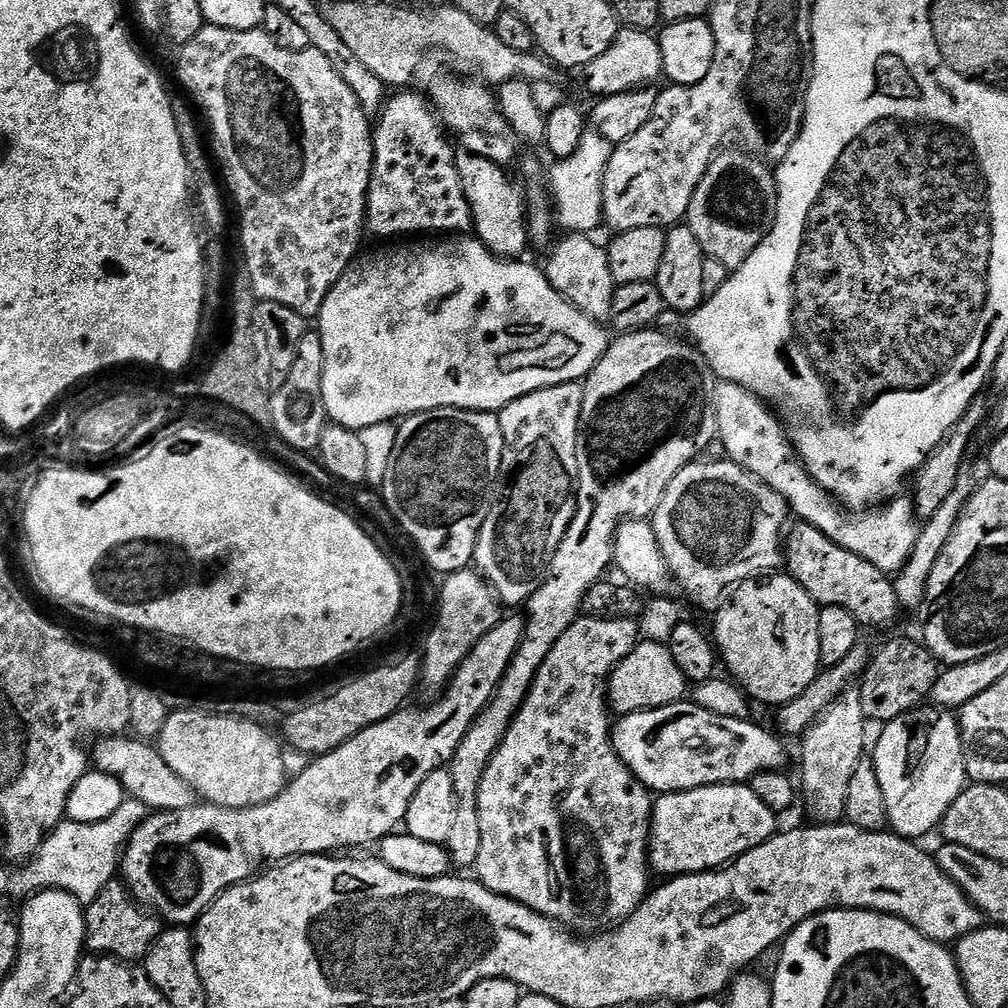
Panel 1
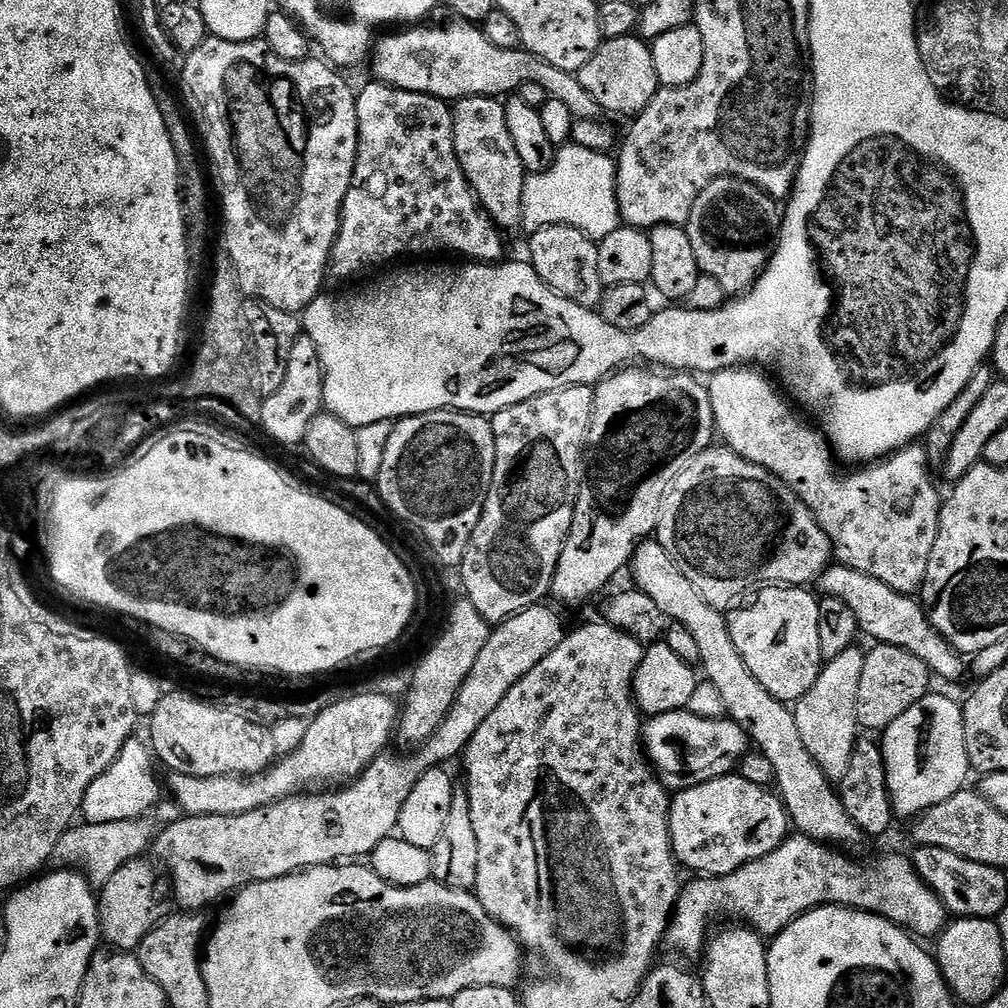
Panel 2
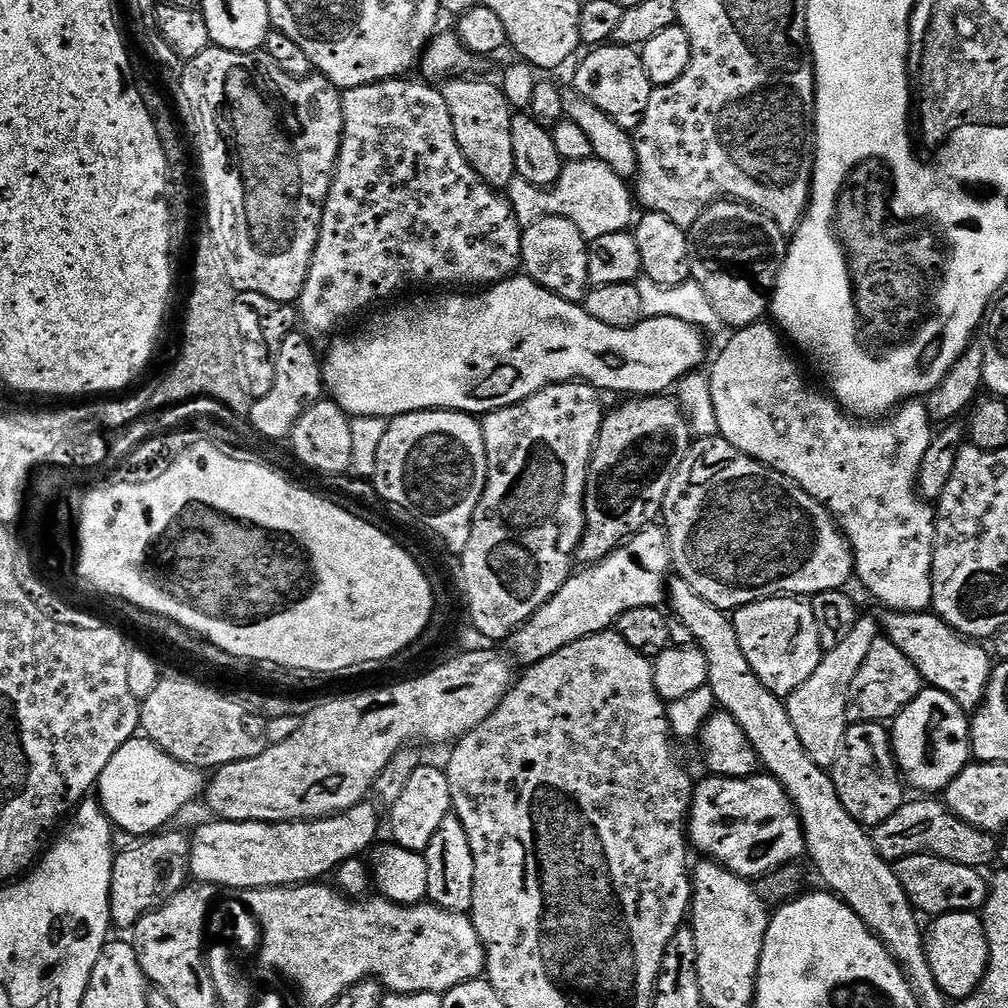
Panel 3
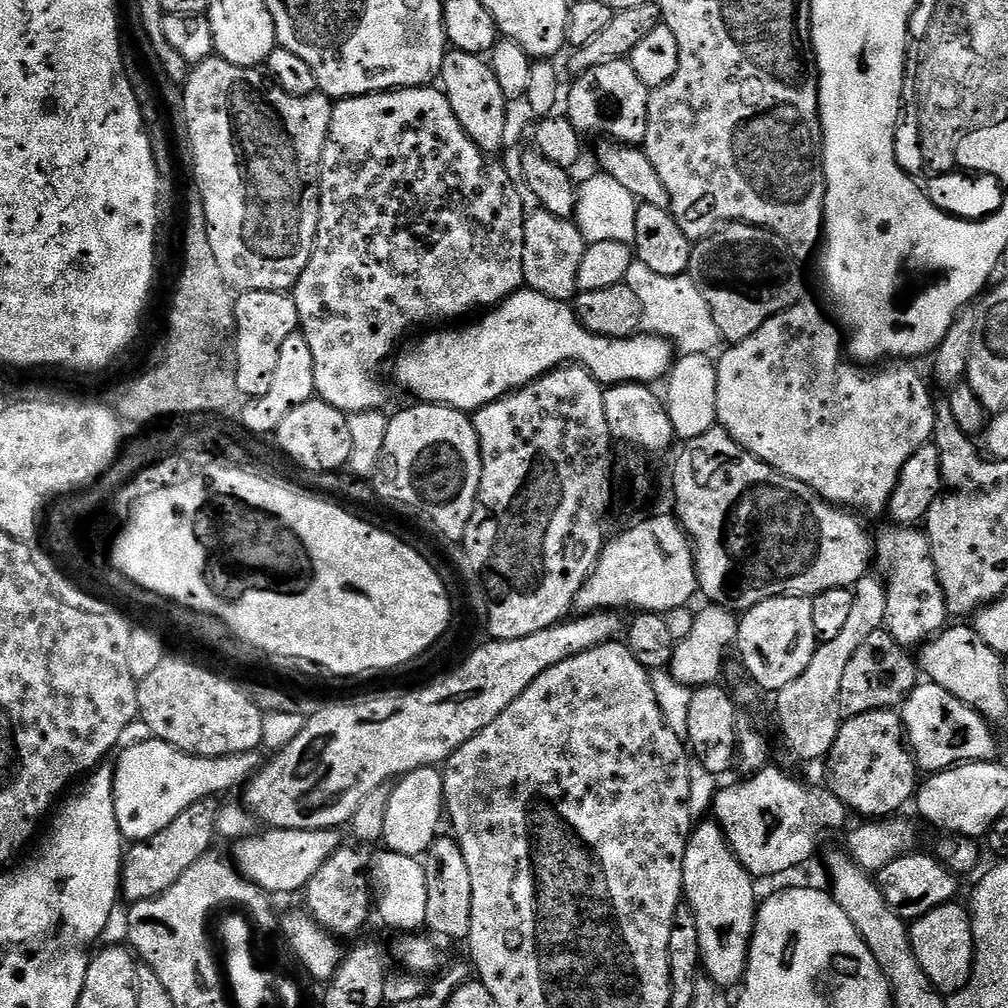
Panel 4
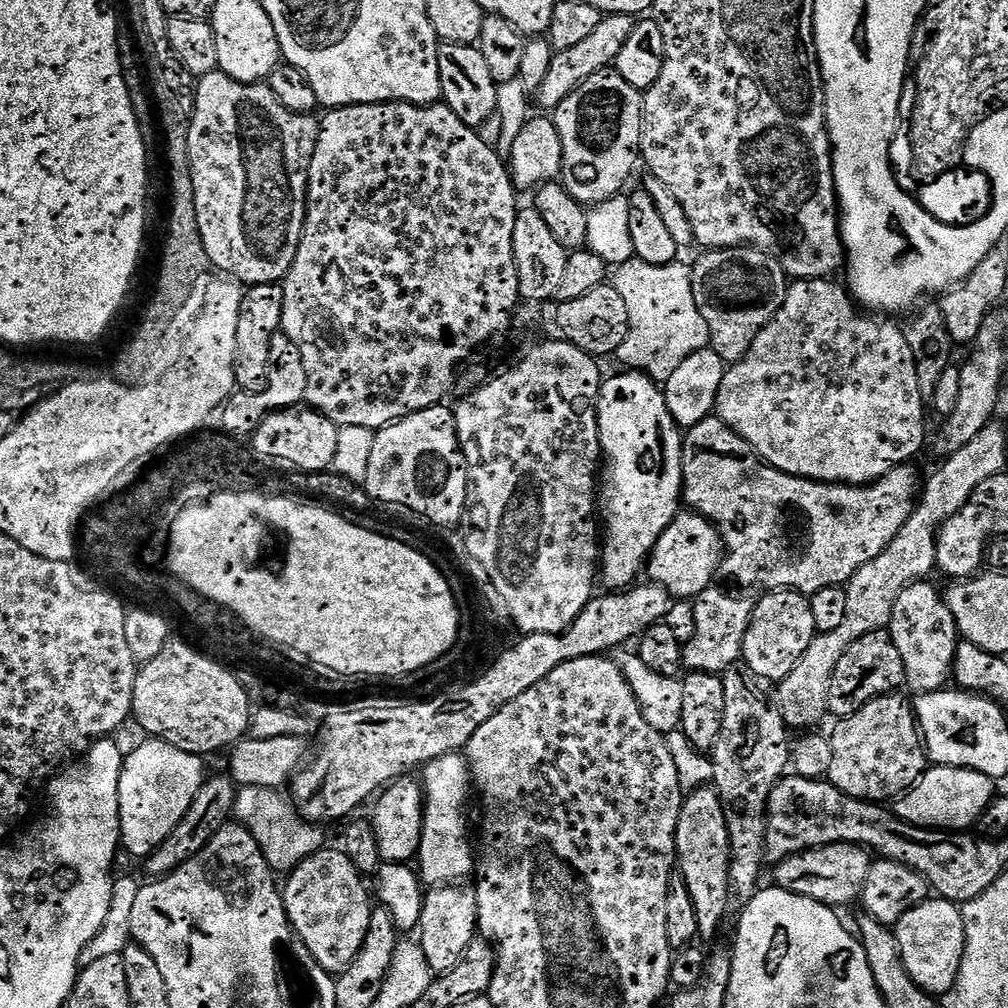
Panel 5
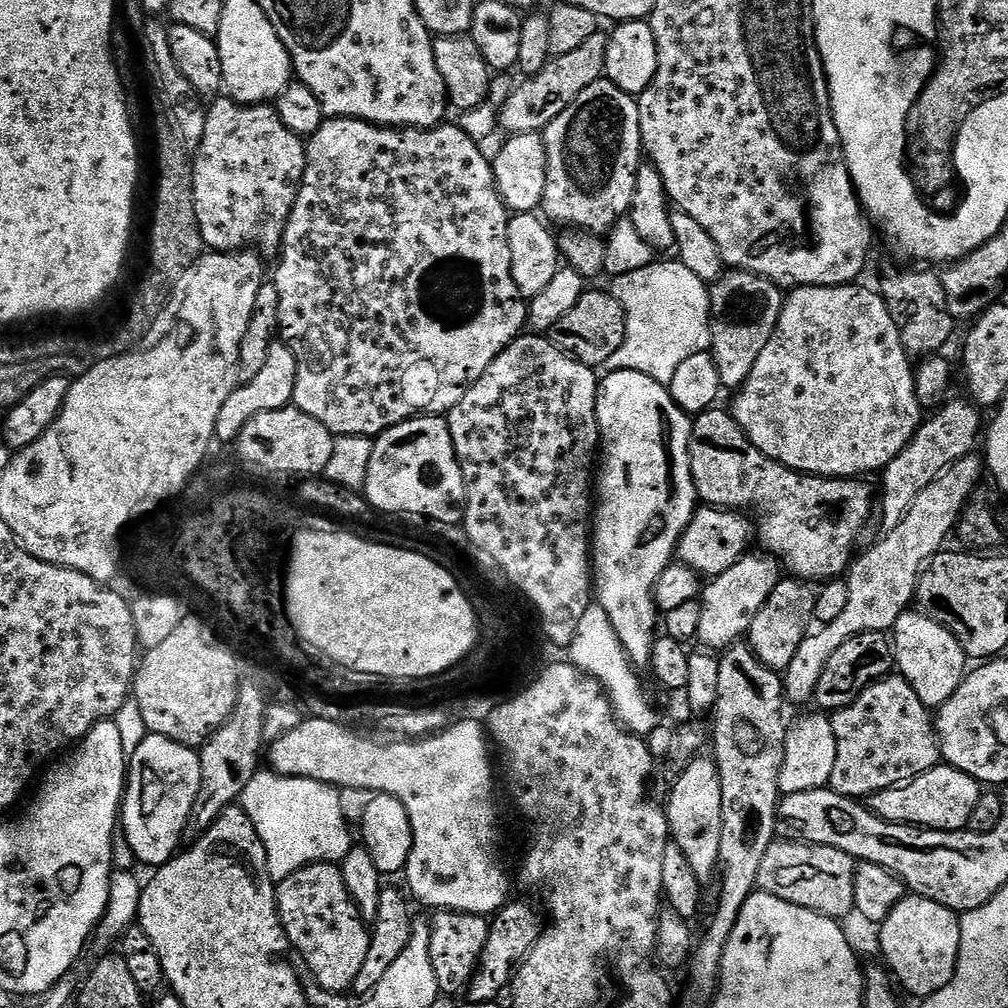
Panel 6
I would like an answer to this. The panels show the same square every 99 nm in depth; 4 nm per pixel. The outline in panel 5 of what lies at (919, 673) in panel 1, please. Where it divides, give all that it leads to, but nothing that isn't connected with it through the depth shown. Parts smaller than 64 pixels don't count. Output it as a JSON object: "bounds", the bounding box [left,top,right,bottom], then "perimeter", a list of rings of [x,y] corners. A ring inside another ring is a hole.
{"bounds":[828,630,906,718],"perimeter":[[[887,630],[871,632],[858,638],[858,642],[854,642],[844,651],[842,658],[838,658],[838,666],[834,666],[834,678],[830,678],[828,695],[829,713],[833,717],[843,718],[854,714],[874,698],[899,693],[906,684],[905,674],[902,654],[898,654],[898,646]]]}

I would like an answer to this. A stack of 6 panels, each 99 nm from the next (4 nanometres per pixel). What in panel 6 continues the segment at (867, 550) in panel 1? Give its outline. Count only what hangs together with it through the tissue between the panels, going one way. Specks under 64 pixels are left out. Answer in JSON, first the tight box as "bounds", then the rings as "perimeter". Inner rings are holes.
{"bounds":[730,283,970,710],"perimeter":[[[859,283],[839,284],[838,286],[806,286],[791,289],[784,297],[784,309],[778,318],[778,326],[774,334],[770,334],[770,342],[766,342],[762,354],[758,354],[758,362],[754,362],[754,370],[750,370],[750,378],[735,393],[736,401],[730,405],[740,429],[750,438],[750,442],[762,454],[776,460],[792,471],[809,476],[827,476],[829,478],[864,478],[867,472],[879,473],[887,464],[898,458],[901,450],[914,438],[914,434],[922,423],[922,409],[916,393],[916,373],[908,351],[902,346],[902,338],[898,334],[898,326],[894,326],[894,318],[880,297],[879,291],[859,288]],[[919,610],[903,612],[898,618],[894,629],[894,664],[929,710],[939,710],[954,698],[954,690],[958,690],[970,668],[969,657],[965,656],[958,638]]]}

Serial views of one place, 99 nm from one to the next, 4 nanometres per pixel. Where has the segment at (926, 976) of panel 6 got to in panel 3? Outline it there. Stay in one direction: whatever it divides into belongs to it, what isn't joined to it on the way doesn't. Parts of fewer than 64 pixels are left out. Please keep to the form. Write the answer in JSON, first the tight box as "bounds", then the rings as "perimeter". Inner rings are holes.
{"bounds":[924,912,990,1001],"perimeter":[[[947,912],[929,924],[932,925],[929,928],[927,925],[924,945],[930,970],[934,970],[934,982],[938,982],[949,1001],[970,998],[978,990],[990,962],[990,946],[986,942],[983,919],[976,912]]]}

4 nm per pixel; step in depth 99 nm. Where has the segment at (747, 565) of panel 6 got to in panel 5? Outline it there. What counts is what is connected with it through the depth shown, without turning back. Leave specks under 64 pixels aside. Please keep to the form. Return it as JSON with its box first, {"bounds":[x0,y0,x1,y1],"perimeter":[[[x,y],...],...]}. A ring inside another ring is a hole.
{"bounds":[684,586,754,674],"perimeter":[[[713,586],[702,590],[700,596],[694,600],[694,638],[690,638],[690,642],[684,645],[684,666],[685,669],[693,672],[714,672],[722,674],[732,664],[737,663],[744,654],[744,639],[746,638],[746,630],[752,621],[752,610],[754,604],[750,599],[744,596],[735,596],[732,592],[723,592],[719,586]]]}

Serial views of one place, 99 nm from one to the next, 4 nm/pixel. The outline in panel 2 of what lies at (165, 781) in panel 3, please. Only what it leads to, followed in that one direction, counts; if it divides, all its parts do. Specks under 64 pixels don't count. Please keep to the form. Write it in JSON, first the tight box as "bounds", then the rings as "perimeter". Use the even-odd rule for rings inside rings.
{"bounds":[82,738,162,824],"perimeter":[[[133,738],[124,743],[124,751],[84,794],[82,803],[83,819],[89,824],[120,822],[122,819],[138,819],[162,800],[162,784],[156,781],[154,753],[147,743]]]}

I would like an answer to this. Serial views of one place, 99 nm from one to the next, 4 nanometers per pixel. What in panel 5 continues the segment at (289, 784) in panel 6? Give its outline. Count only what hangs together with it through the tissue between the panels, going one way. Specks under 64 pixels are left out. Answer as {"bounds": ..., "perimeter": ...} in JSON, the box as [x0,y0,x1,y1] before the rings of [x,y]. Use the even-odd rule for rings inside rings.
{"bounds":[238,788,326,874],"perimeter":[[[246,788],[239,793],[238,808],[244,811],[241,819],[253,824],[260,833],[260,849],[268,865],[277,873],[287,874],[297,868],[305,858],[325,847],[326,840],[319,827],[303,820],[300,813],[274,788]]]}

